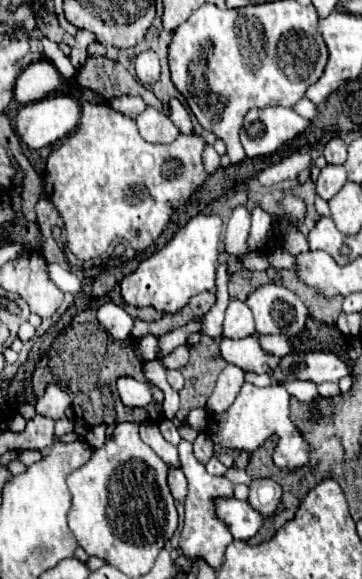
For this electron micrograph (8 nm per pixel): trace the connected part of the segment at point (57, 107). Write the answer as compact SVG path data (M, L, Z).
M68 93L48 95L48 99L40 99L36 103L28 103L28 105L24 105L20 109L20 113L16 117L16 131L18 131L20 139L28 147L40 149L40 147L52 145L54 141L60 141L60 139L68 137L70 133L74 133L76 127L78 127L80 113L82 113L82 107L80 107L76 97L72 97Z

